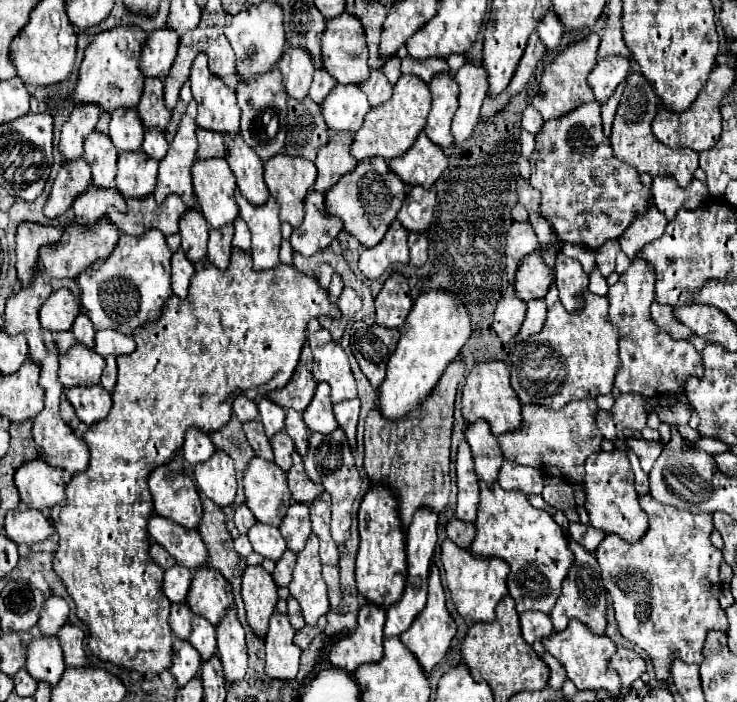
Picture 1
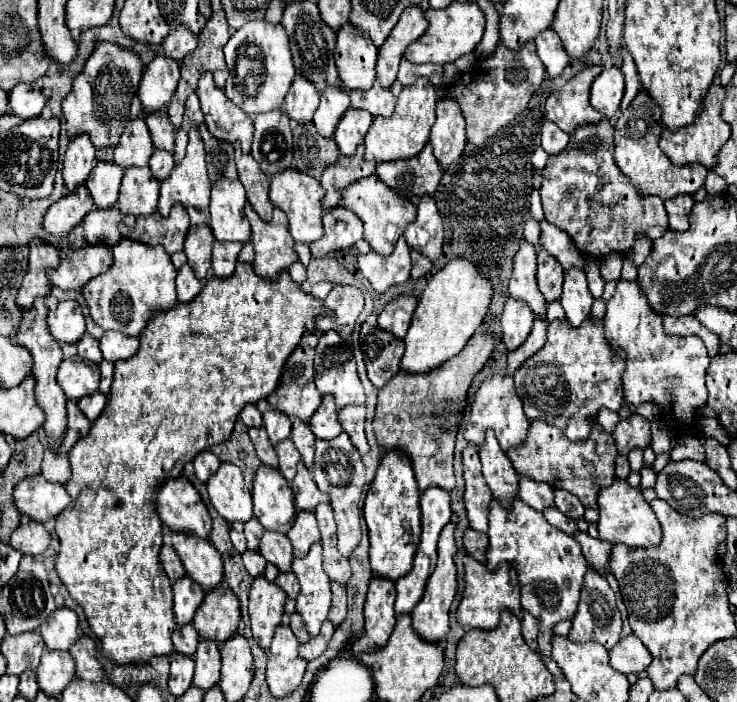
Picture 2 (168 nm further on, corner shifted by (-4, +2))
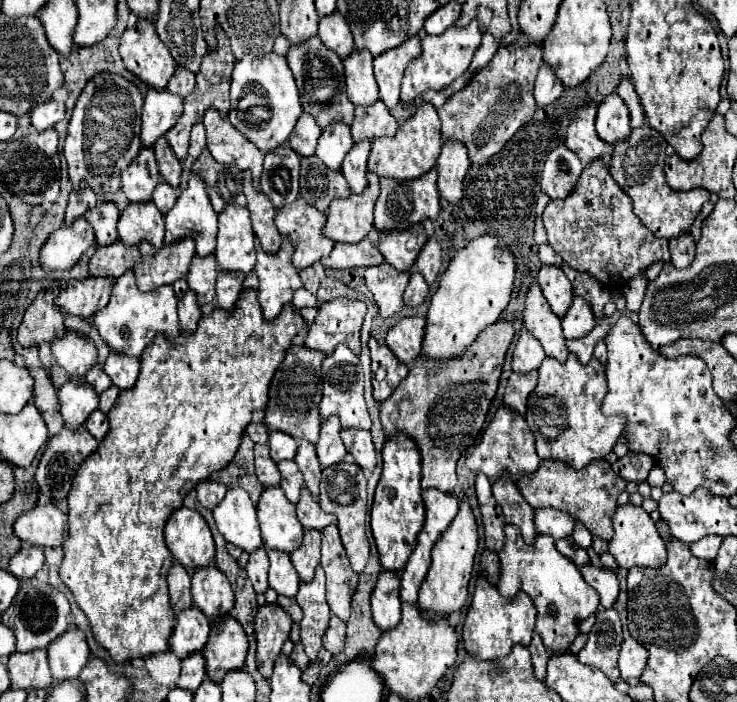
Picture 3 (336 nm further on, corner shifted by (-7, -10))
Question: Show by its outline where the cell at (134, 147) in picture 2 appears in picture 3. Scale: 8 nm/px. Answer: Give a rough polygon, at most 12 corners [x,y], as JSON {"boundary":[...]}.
{"boundary":[[141,148],[121,172],[129,202],[149,202],[161,174],[155,154]]}

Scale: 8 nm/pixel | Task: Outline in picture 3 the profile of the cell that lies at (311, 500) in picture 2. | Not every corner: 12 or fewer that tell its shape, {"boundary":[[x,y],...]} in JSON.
{"boundary":[[307,488],[301,490],[297,518],[305,530],[337,524],[333,514],[319,508]]}

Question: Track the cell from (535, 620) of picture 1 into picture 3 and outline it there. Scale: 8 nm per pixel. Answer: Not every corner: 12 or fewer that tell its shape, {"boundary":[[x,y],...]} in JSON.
{"boundary":[[535,634],[529,646],[533,672],[537,680],[545,680],[551,654]]}

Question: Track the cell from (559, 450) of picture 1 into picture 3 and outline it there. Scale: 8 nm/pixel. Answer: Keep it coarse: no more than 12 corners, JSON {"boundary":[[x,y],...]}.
{"boundary":[[597,460],[541,462],[517,484],[531,508],[571,514],[601,540],[625,480]]}

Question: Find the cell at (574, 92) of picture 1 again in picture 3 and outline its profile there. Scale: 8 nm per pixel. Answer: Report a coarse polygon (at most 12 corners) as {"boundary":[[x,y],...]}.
{"boundary":[[595,106],[569,124],[565,146],[583,166],[609,158],[613,146],[595,132]]}

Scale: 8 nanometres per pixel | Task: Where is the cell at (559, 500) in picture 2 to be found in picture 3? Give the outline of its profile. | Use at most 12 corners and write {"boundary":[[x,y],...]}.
{"boundary":[[577,522],[573,540],[577,546],[587,550],[593,542],[589,530]]}

